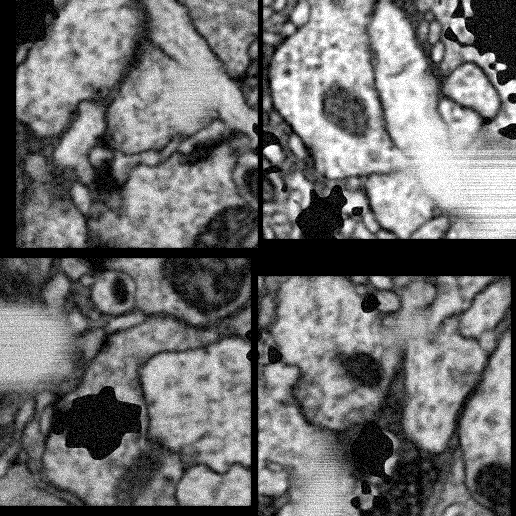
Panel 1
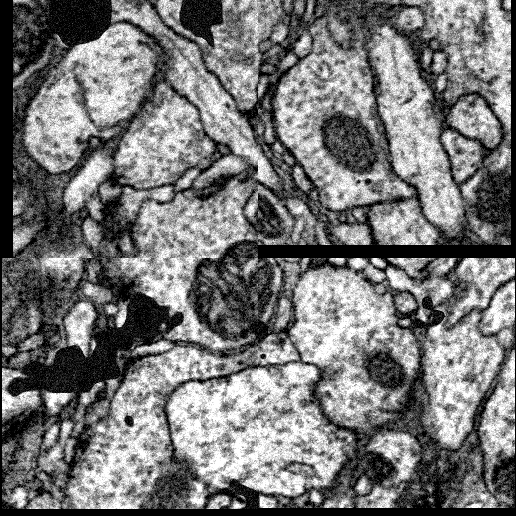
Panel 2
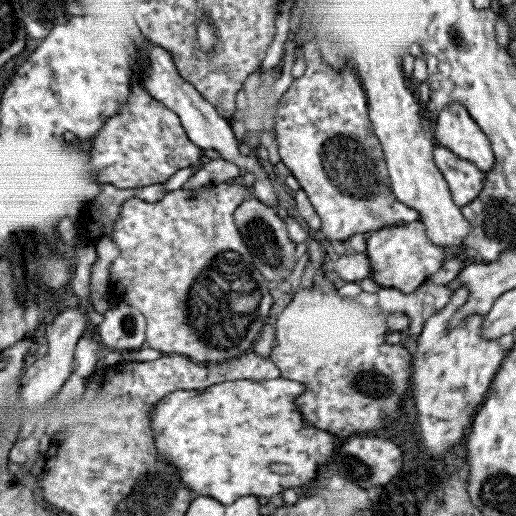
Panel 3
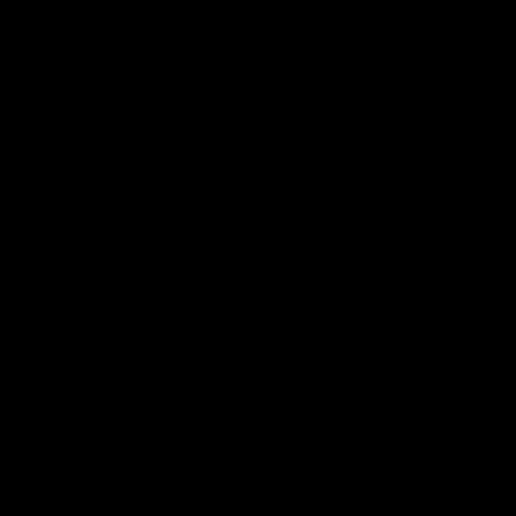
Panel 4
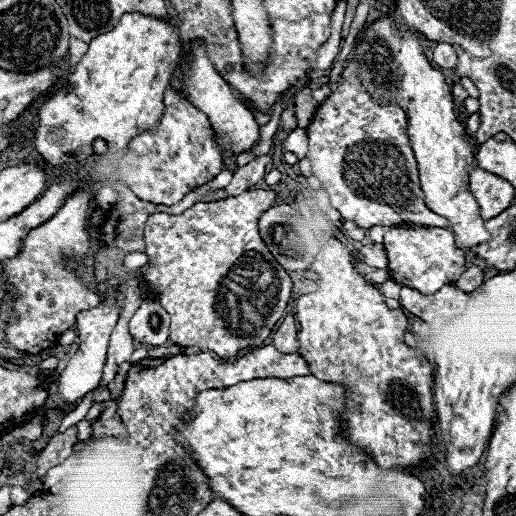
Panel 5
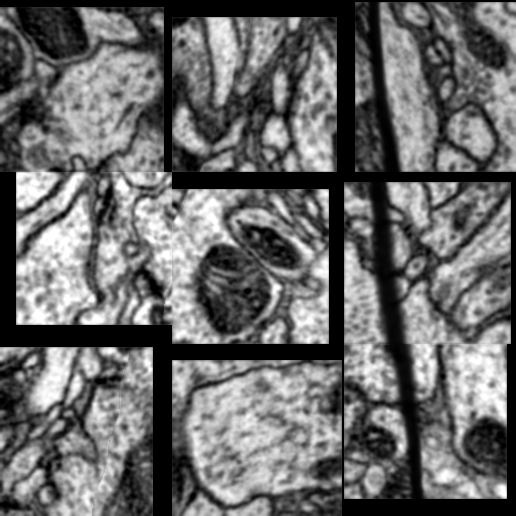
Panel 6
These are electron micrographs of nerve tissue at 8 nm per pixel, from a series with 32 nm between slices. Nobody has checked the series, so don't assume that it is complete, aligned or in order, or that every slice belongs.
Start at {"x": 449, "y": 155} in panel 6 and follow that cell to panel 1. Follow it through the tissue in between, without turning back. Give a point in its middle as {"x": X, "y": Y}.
{"x": 464, "y": 124}

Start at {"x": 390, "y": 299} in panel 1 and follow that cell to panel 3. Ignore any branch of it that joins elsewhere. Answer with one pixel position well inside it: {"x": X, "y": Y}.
{"x": 398, "y": 322}

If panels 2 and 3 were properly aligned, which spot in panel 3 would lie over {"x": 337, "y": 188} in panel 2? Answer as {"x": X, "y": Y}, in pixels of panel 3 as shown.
{"x": 337, "y": 216}

